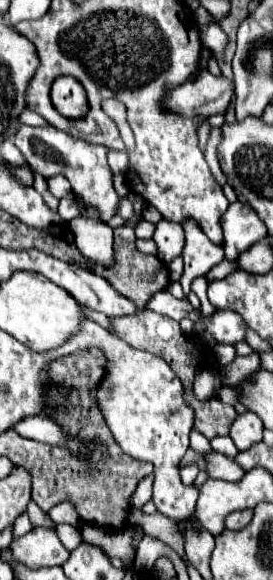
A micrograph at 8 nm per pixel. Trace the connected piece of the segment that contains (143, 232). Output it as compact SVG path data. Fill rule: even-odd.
M142 220L135 227L135 235L138 239L151 239L154 234L154 230L155 230L154 224L146 220Z

